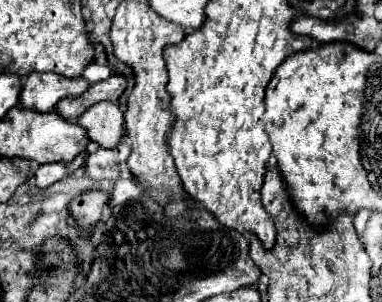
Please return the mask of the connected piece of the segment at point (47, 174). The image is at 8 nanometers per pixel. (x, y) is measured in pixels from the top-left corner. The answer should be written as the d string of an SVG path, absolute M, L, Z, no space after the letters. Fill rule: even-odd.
M49 163L49 165L41 165L35 171L35 179L37 179L37 187L49 187L51 183L63 179L65 175L71 173L73 167L69 167L67 163Z

